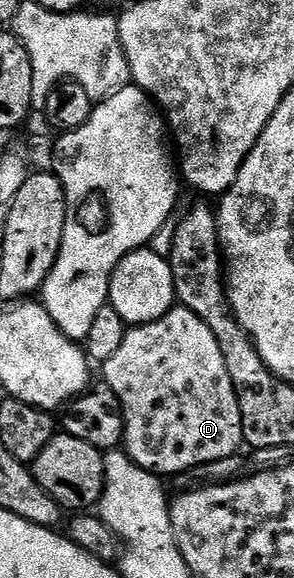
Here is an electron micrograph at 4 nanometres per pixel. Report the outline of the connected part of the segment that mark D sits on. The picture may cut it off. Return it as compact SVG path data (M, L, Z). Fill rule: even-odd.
M175 307L159 320L147 325L135 325L127 328L124 335L124 343L120 343L120 348L116 350L116 355L108 359L108 363L101 366L100 373L106 376L105 388L115 397L118 405L122 409L122 422L124 423L124 451L140 467L144 467L149 473L156 473L166 479L173 479L180 473L186 473L189 469L195 469L208 463L216 463L220 459L228 459L239 452L238 448L243 448L242 439L242 416L238 406L238 397L234 394L234 384L232 383L228 371L224 367L224 357L216 339L208 327L196 314L181 307Z

